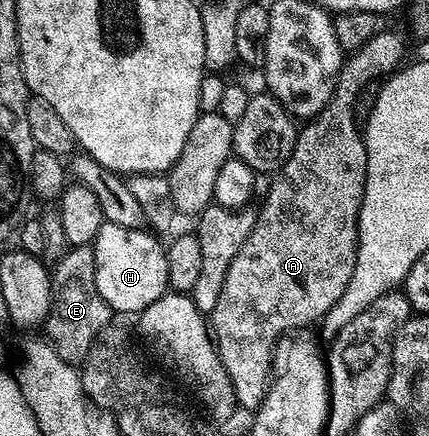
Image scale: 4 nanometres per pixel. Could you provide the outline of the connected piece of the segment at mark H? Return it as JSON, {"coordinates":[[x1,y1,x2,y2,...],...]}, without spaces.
{"coordinates":[[104,221,101,231,97,231,93,242,97,291,101,291,101,299,105,299,116,314,142,314,168,292,167,251,164,242,158,240,162,241,146,228,121,227,108,221]]}

